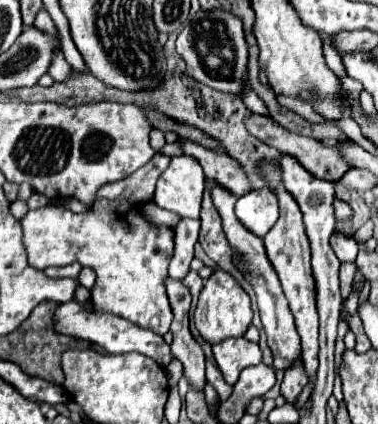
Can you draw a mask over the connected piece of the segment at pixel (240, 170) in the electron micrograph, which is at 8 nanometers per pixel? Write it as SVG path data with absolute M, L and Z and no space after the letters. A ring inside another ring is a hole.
M191 140L183 142L183 152L195 156L201 162L205 176L211 184L221 184L227 190L231 190L235 196L243 196L251 192L251 184L247 180L245 168L231 156L203 148Z

